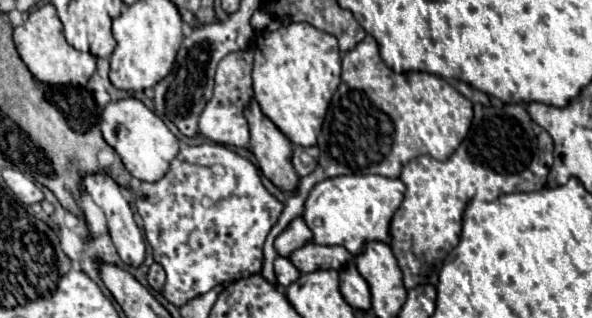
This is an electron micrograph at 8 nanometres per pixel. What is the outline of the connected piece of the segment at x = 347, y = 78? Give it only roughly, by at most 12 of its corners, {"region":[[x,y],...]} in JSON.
{"region":[[366,36],[342,56],[318,168],[286,200],[274,240],[316,182],[398,178],[448,160],[472,102],[444,78],[396,74]]}

